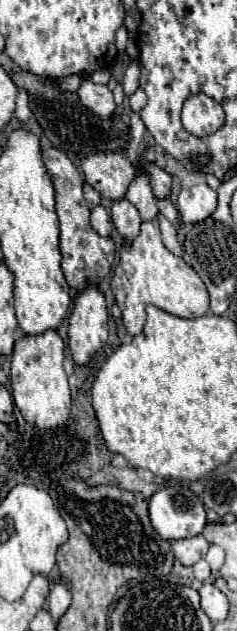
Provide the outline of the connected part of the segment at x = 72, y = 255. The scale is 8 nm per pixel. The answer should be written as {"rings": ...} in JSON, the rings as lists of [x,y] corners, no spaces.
{"rings":[[[47,149],[47,151],[43,151],[43,163],[47,167],[47,173],[53,179],[53,185],[55,185],[57,215],[59,215],[59,229],[61,229],[59,249],[61,249],[61,255],[63,255],[61,269],[63,269],[65,281],[73,289],[81,291],[87,281],[95,283],[111,271],[111,265],[115,261],[115,243],[113,243],[113,239],[101,237],[99,233],[93,231],[93,227],[89,223],[89,213],[91,211],[89,211],[89,207],[83,199],[85,179],[79,173],[79,169],[71,163],[71,159],[59,149]]]}

